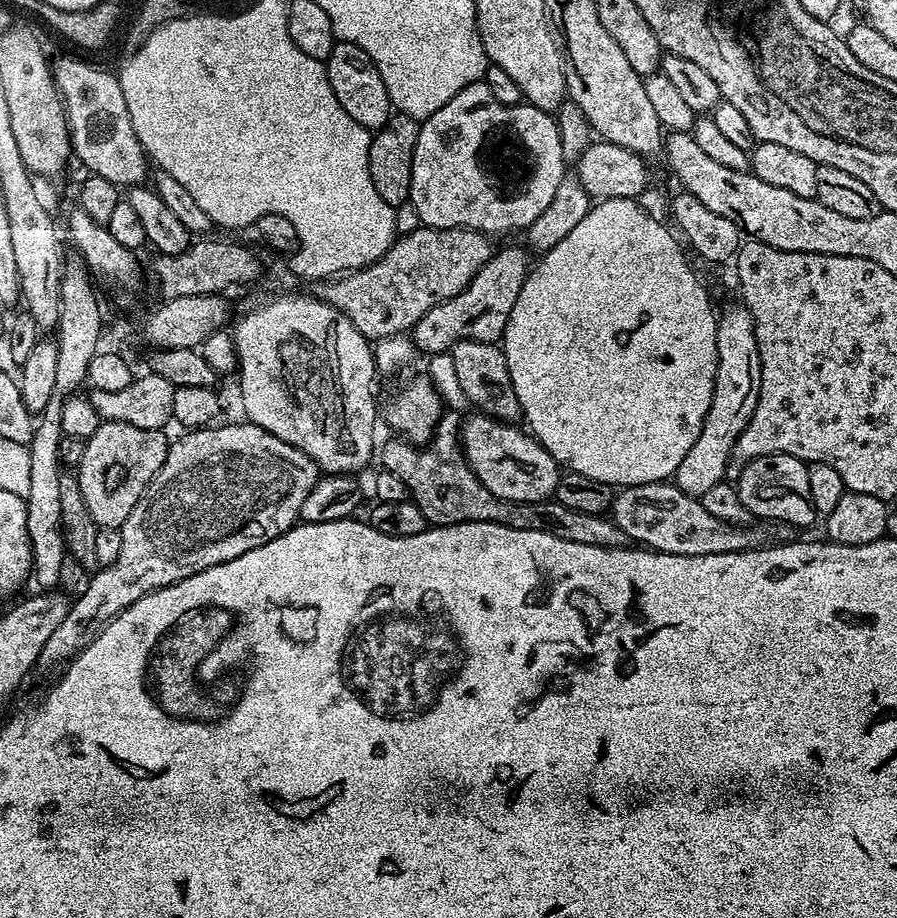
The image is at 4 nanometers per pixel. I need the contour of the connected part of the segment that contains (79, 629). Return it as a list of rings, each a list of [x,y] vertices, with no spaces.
[[[220,422],[215,426],[185,431],[183,434],[180,434],[184,436],[178,437],[177,440],[173,439],[169,443],[166,462],[162,462],[158,474],[154,474],[150,486],[146,486],[142,498],[138,498],[134,510],[130,510],[130,518],[126,518],[126,522],[120,528],[122,547],[118,550],[118,558],[114,558],[114,562],[103,565],[99,570],[93,571],[86,592],[71,601],[66,618],[62,618],[62,622],[55,628],[54,634],[50,634],[46,646],[42,646],[38,661],[41,669],[43,667],[57,667],[56,669],[59,669],[65,662],[75,660],[84,651],[84,647],[94,636],[102,631],[106,624],[113,620],[115,616],[120,615],[122,610],[126,610],[134,602],[138,602],[138,598],[142,598],[159,588],[165,588],[171,584],[182,582],[194,574],[202,574],[202,570],[210,570],[210,566],[218,566],[219,564],[230,562],[230,558],[238,558],[238,554],[246,554],[246,550],[258,550],[258,546],[262,546],[266,542],[278,538],[283,532],[288,532],[296,527],[300,520],[302,502],[305,501],[310,490],[314,489],[318,479],[318,469],[314,461],[306,454],[302,454],[302,450],[298,450],[294,446],[282,442],[282,438],[278,438],[274,434],[262,430],[262,426],[251,422],[243,422],[244,424],[224,423]]]

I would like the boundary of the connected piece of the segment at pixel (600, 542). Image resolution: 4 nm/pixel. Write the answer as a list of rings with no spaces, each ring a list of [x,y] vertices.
[[[445,411],[437,423],[435,436],[427,446],[417,446],[405,439],[391,438],[379,445],[379,467],[383,471],[395,474],[406,485],[412,503],[426,514],[429,525],[461,524],[462,522],[494,522],[510,526],[514,530],[542,530],[570,542],[582,542],[582,546],[602,546],[603,548],[626,548],[630,541],[614,521],[604,514],[582,514],[562,506],[555,498],[538,502],[510,502],[490,494],[482,482],[470,470],[464,461],[461,441],[458,433],[462,428],[462,416],[456,412]]]

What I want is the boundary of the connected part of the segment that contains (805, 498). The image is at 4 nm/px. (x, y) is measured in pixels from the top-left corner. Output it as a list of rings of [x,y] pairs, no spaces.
[[[781,452],[766,454],[743,465],[739,472],[740,480],[735,481],[736,493],[753,517],[764,522],[791,524],[798,530],[818,520],[818,513],[810,502],[810,478],[805,461]]]

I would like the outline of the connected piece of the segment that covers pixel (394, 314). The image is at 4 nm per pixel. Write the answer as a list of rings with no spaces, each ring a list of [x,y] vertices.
[[[416,226],[413,232],[408,232],[393,240],[390,250],[365,268],[359,268],[356,272],[341,275],[339,278],[325,280],[319,285],[319,299],[332,304],[369,342],[385,340],[387,336],[399,336],[407,333],[434,306],[454,298],[468,285],[470,278],[482,270],[490,262],[494,246],[488,240],[489,237],[483,232],[475,232],[469,228],[426,228]]]

